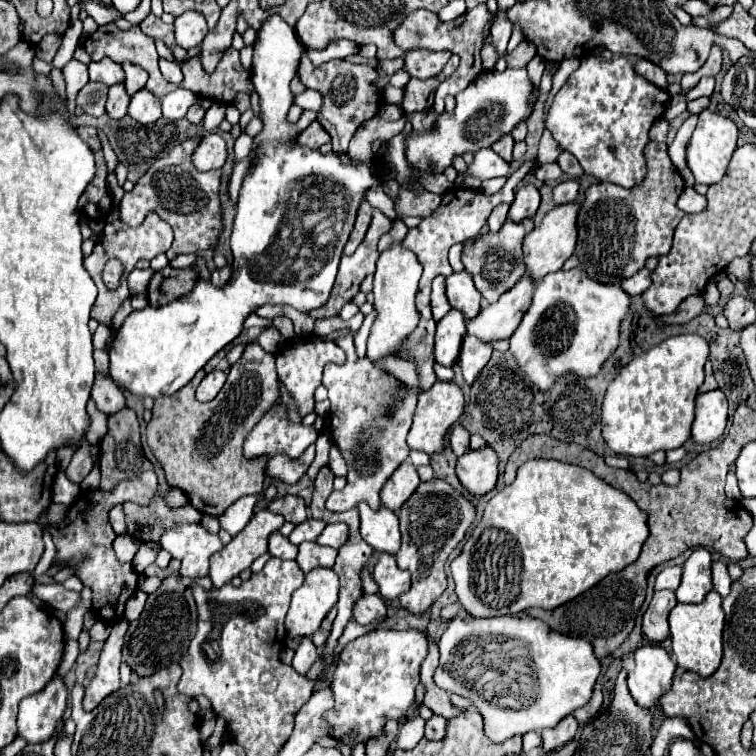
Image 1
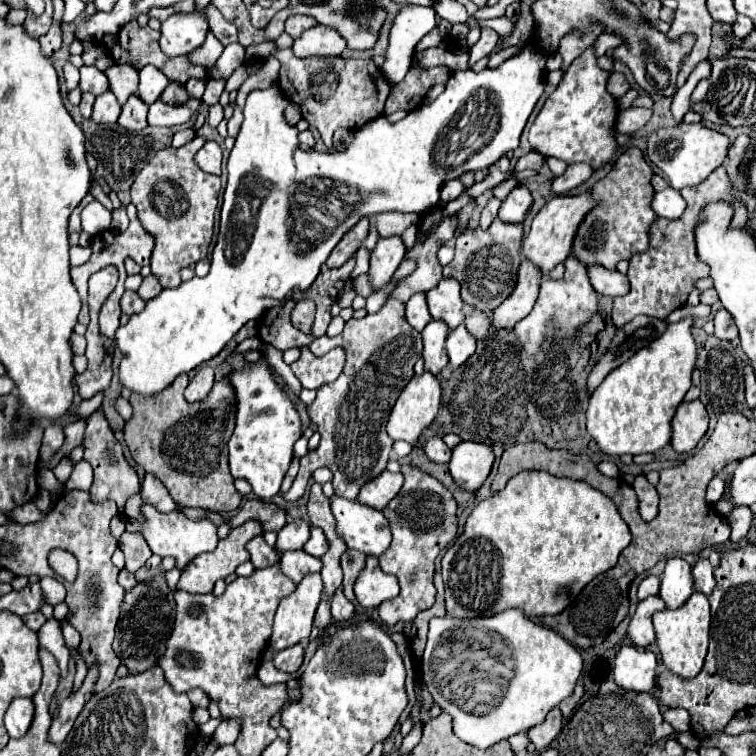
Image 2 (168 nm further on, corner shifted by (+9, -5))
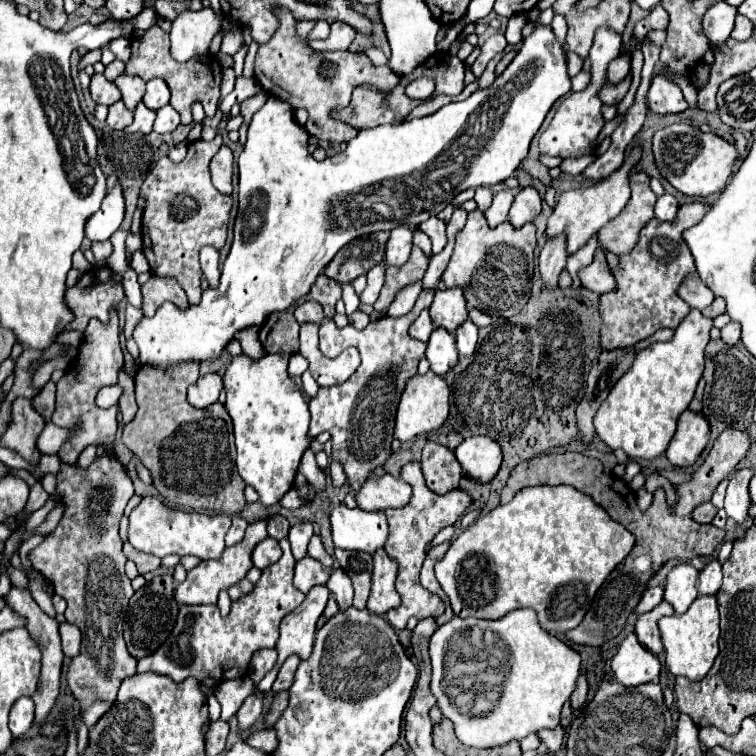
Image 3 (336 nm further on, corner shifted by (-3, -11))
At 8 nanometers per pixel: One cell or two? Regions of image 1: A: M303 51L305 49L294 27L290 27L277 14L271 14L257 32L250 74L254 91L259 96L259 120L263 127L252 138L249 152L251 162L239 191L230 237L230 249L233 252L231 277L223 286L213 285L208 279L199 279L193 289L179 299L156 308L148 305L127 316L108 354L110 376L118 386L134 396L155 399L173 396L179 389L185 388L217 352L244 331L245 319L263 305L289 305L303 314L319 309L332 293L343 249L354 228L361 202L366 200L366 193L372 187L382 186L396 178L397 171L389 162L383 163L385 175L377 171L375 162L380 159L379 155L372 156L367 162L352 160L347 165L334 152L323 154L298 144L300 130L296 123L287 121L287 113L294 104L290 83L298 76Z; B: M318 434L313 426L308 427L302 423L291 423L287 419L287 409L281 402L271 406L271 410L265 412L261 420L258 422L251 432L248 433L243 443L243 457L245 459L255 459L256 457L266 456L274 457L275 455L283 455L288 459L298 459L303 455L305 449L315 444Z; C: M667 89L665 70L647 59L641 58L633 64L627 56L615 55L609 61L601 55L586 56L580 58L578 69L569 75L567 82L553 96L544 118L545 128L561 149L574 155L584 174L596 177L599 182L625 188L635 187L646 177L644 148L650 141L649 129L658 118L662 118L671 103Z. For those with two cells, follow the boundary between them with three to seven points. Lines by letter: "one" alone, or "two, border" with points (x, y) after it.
A: one
B: one
C: two, border (634, 64), (633, 69), (640, 76), (665, 90)

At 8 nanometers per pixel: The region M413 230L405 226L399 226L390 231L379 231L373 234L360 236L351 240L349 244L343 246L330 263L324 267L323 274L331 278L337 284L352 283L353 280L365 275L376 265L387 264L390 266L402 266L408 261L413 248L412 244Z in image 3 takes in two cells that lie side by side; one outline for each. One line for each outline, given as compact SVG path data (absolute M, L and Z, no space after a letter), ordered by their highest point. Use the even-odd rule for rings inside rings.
M405 226L390 231L385 244L385 264L390 266L405 264L413 248L412 239L413 230Z
M379 231L351 240L324 267L324 276L343 285L352 283L376 265L385 264L387 239L387 231Z

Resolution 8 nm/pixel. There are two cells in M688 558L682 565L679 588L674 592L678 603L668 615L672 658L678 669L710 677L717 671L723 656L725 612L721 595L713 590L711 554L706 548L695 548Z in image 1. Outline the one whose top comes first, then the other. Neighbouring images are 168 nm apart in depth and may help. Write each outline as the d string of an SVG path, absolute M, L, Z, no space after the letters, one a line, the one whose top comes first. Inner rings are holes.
M695 548L682 565L679 588L674 592L679 603L699 604L713 590L712 557L706 548Z
M709 591L699 604L677 603L668 615L672 658L678 669L693 671L701 677L710 677L717 671L723 656L725 612L717 591Z

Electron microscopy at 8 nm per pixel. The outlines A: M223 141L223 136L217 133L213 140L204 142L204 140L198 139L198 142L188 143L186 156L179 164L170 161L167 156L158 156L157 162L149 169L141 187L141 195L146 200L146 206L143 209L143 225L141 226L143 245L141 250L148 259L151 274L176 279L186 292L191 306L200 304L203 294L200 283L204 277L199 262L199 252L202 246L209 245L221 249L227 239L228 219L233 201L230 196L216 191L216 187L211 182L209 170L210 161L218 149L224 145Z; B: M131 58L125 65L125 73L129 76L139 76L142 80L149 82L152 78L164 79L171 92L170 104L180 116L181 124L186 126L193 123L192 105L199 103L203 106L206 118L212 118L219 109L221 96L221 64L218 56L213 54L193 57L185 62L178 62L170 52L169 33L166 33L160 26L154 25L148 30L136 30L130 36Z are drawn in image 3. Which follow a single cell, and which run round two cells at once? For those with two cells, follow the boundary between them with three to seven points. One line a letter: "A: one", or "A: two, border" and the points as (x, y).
A: one
B: one

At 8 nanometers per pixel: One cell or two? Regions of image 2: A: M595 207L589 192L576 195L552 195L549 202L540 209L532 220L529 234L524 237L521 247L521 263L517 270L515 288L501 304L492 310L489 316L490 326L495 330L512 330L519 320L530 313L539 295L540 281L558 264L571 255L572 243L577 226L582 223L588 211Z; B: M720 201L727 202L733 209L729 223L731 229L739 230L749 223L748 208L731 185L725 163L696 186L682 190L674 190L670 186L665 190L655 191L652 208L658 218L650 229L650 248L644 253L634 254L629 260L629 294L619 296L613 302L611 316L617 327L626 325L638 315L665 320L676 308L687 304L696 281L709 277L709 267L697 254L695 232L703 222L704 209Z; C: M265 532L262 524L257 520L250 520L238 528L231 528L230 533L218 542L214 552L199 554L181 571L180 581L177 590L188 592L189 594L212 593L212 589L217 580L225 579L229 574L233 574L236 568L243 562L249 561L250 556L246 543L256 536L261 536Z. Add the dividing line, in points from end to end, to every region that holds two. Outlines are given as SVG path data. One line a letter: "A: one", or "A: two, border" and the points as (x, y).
A: two, border (522, 258), (528, 259), (543, 274)
B: two, border (679, 190), (686, 204), (683, 212), (677, 218), (658, 217)
C: one

